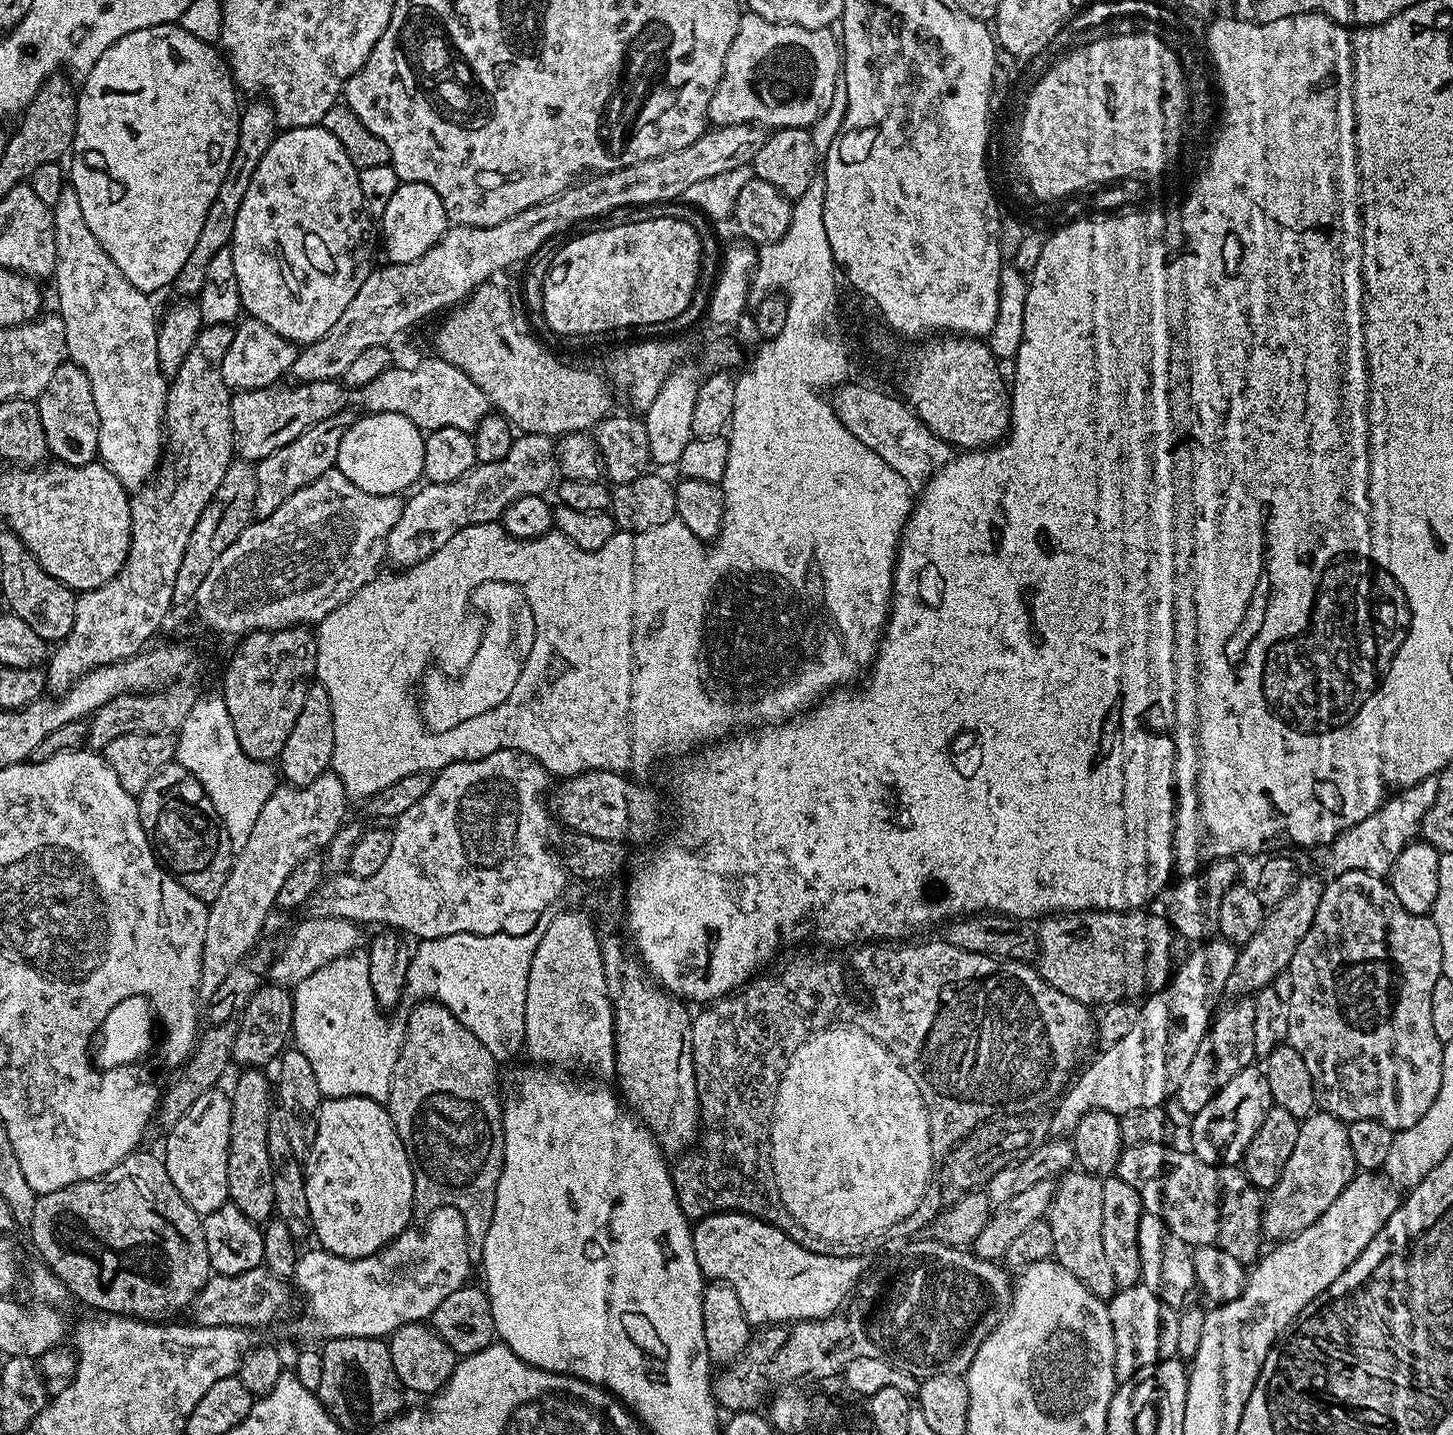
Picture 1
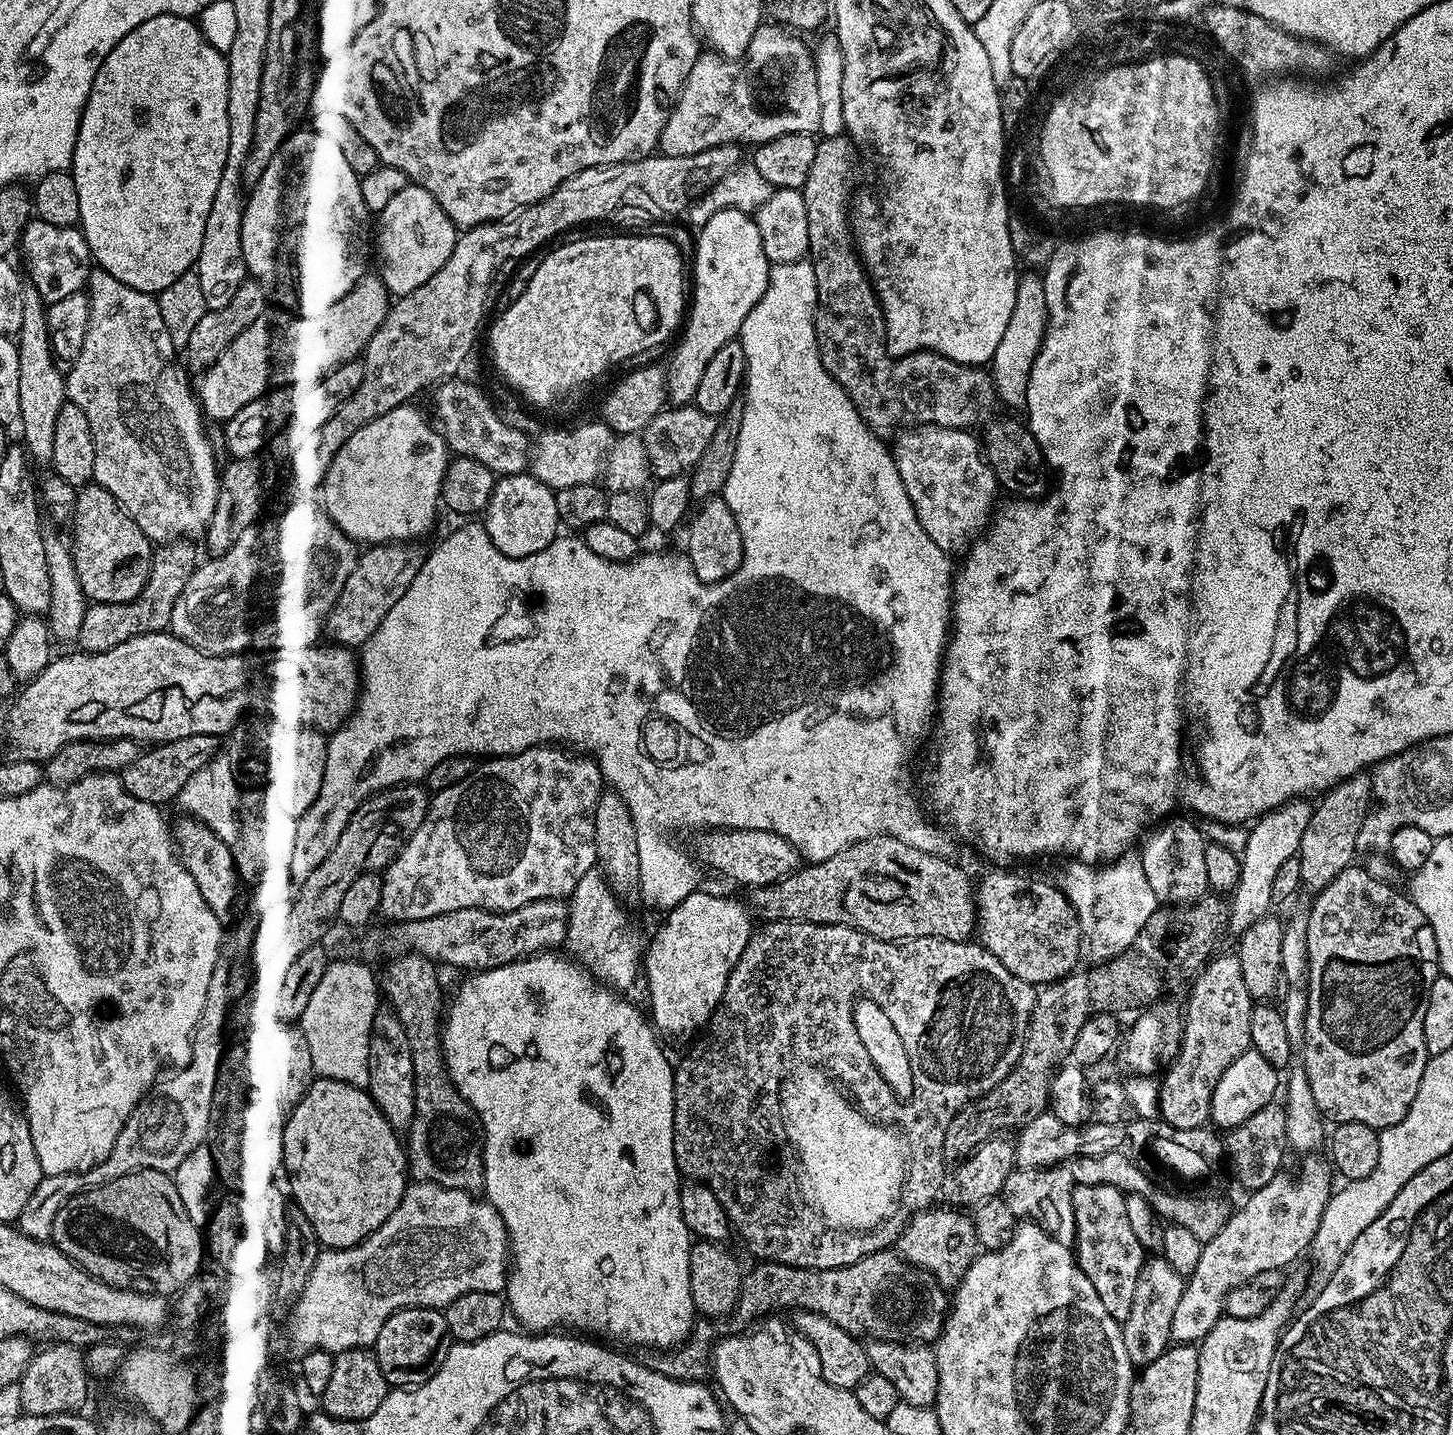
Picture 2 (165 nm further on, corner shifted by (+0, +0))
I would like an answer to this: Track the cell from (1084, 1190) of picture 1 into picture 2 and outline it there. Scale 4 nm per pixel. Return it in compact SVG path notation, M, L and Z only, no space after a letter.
M1071 1167L1016 1168L1010 1174L1010 1178L1006 1178L1002 1198L1017 1218L1027 1218L1042 1230L1046 1230L1046 1234L1050 1234L1058 1242L1072 1246L1076 1243L1072 1201L1075 1189L1076 1183L1072 1177Z

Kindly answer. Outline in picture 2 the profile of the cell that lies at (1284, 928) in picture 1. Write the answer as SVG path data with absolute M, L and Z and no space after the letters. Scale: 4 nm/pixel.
M1368 774L1351 776L1342 783L1335 784L1319 797L1312 809L1310 826L1306 826L1306 834L1302 834L1300 843L1300 865L1302 866L1302 885L1309 888L1312 894L1320 892L1342 870L1353 867L1355 856L1358 856L1356 843L1358 830L1366 818L1368 809L1373 803L1371 790L1372 777Z

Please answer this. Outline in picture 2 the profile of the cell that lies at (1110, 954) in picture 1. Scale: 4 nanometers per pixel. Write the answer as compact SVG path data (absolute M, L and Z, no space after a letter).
M988 872L974 888L976 897L976 911L978 913L978 940L982 947L990 954L994 954L994 958L998 958L1002 962L1002 966L1006 966L1006 970L1010 970L1010 974L1014 974L1018 978L1022 978L1022 982L1033 986L1043 986L1052 984L1055 980L1062 980L1066 976L1071 976L1076 964L1082 957L1082 937L1080 935L1080 925L1076 922L1076 911L1072 909L1072 903L1064 897L1063 892L1055 883L1047 884L1044 880L1031 880L1028 876L1023 876L1020 872Z

